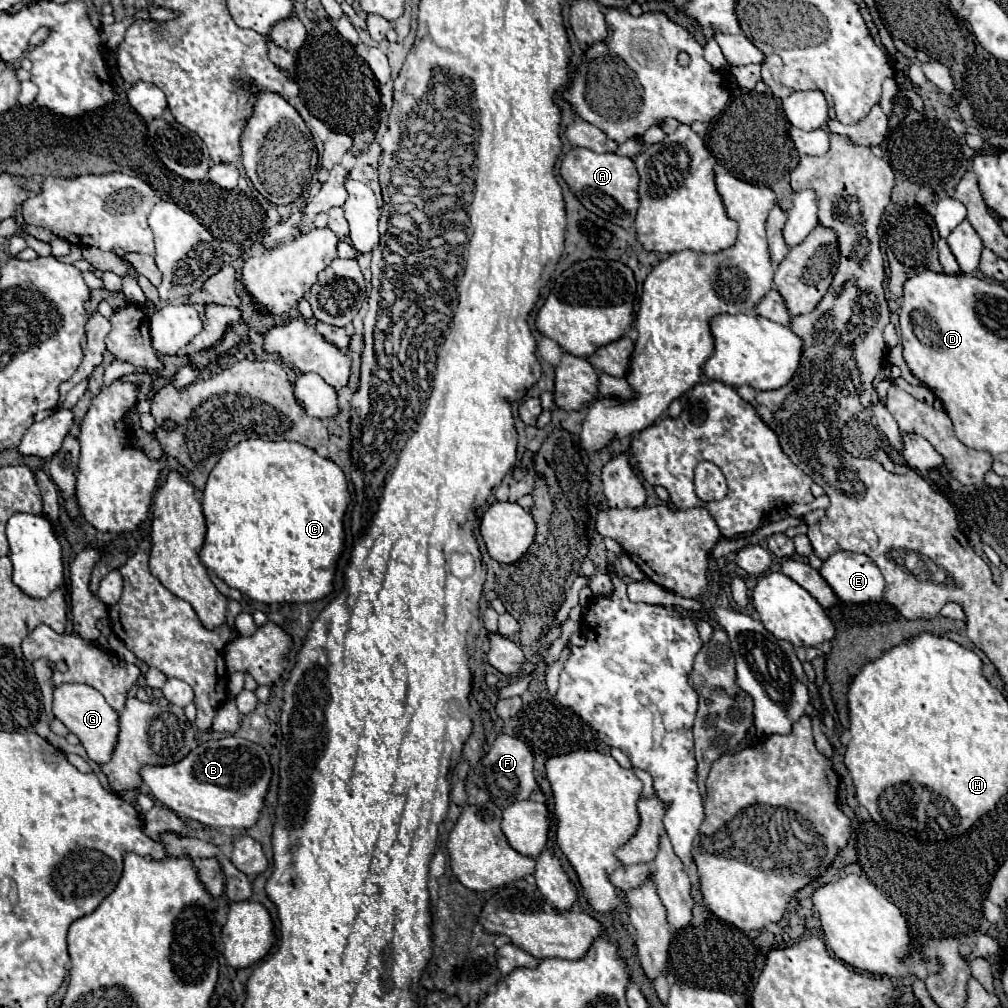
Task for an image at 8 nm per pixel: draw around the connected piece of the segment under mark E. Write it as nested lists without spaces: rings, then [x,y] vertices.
[[[837,552],[823,560],[819,574],[841,602],[877,602],[883,596],[885,580],[865,554]]]

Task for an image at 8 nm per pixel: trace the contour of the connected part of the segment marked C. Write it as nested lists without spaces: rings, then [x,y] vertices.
[[[243,440],[237,446],[225,450],[219,458],[219,462],[213,466],[213,470],[209,472],[205,490],[203,490],[203,514],[205,514],[205,522],[207,522],[207,536],[205,536],[205,544],[199,552],[199,560],[201,564],[217,574],[221,580],[225,580],[231,588],[237,588],[239,592],[247,594],[251,600],[263,602],[263,604],[293,604],[293,602],[313,602],[319,600],[323,596],[327,596],[333,590],[333,574],[335,574],[335,562],[343,550],[343,514],[345,508],[349,504],[349,492],[347,492],[347,480],[345,474],[341,472],[341,468],[327,460],[321,458],[319,454],[315,454],[315,450],[299,444],[299,442],[265,442],[265,440]]]

